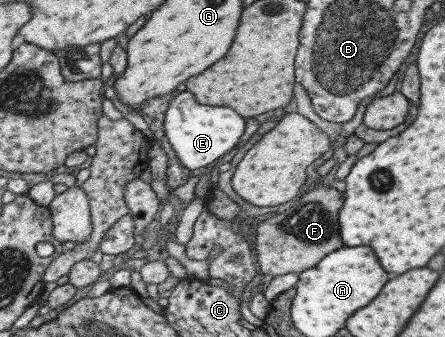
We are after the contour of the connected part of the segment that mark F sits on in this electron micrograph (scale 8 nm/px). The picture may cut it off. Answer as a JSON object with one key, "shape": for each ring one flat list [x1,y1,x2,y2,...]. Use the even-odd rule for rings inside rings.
{"shape":[[318,181,314,185,314,189,310,189,306,195,290,201,287,207,278,206,278,211,274,211,274,219,266,219,257,225,256,250,258,254,258,263,261,271,268,278,274,278,286,273,300,273,314,267,316,263,328,255,330,251,336,251,338,247,344,247,342,239,340,239,340,225,338,225,338,211,344,203,344,193,340,193,338,189,330,189,324,187,322,181]]}

